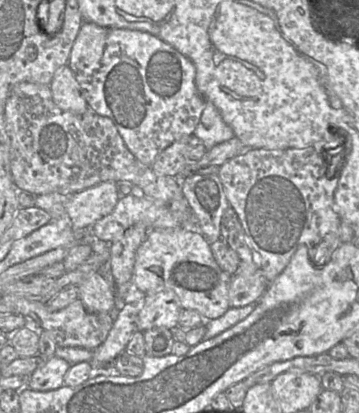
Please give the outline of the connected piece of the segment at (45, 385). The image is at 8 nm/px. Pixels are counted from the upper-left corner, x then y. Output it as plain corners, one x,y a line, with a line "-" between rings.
57,356
46,359
45,364
30,375
28,388
34,391
52,391
64,386
64,376
71,364

